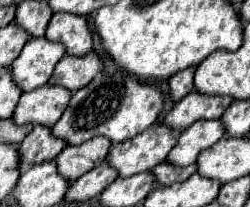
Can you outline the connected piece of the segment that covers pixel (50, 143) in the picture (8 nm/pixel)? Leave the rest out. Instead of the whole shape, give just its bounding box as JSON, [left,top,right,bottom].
[18,127,66,167]

